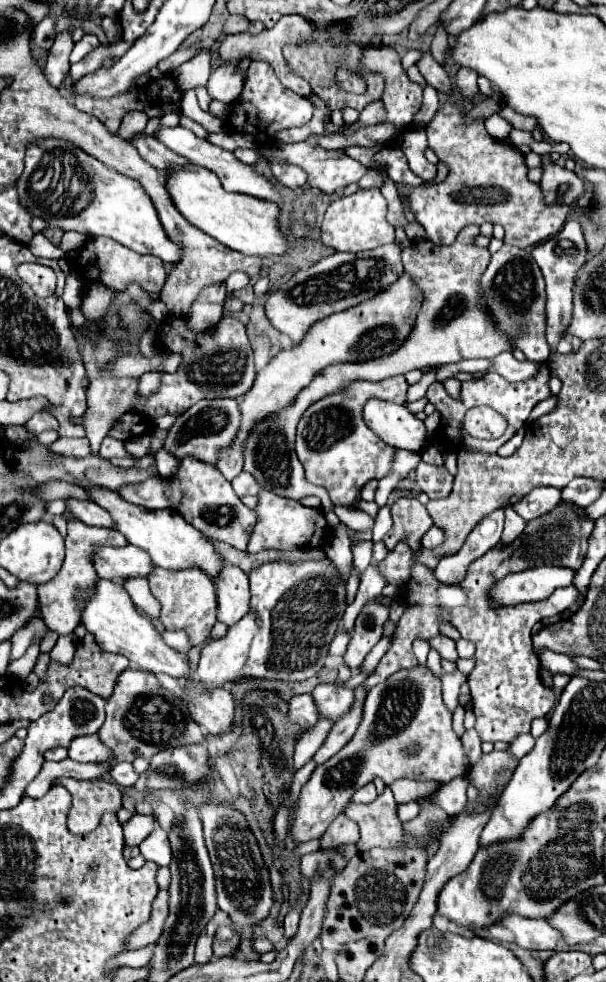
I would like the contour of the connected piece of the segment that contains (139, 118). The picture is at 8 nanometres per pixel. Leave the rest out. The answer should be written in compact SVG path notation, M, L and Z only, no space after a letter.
M139 110L127 112L123 122L121 122L119 136L123 136L127 140L127 138L131 138L131 134L139 134L139 130L145 130L147 122L149 122L149 118L145 112L139 112Z

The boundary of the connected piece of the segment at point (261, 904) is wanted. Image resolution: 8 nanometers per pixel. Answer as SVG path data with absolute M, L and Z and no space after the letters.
M203 804L201 820L205 830L205 844L213 862L217 880L217 904L225 910L235 924L241 926L239 934L251 938L251 928L255 922L263 920L273 904L273 892L269 884L269 872L263 864L259 846L247 828L241 812L223 804Z

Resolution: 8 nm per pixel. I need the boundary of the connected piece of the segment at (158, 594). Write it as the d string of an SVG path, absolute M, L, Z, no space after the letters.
M155 566L147 576L147 580L149 580L151 594L161 604L159 620L165 626L165 630L185 630L193 646L205 644L217 620L215 618L217 598L215 598L213 580L201 568L195 568L195 566L189 570L163 570Z

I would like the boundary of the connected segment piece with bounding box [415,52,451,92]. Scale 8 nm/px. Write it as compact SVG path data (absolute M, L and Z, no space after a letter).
M425 52L415 66L419 68L419 72L421 72L423 78L427 80L427 84L431 84L433 88L437 88L437 90L441 90L441 92L449 92L449 90L451 90L451 80L449 80L447 72L445 72L443 66L431 56L431 52Z

